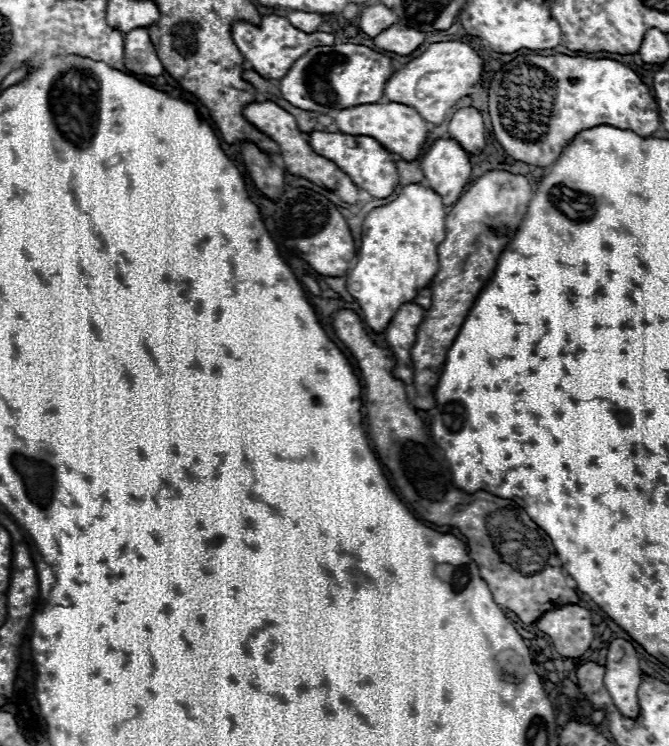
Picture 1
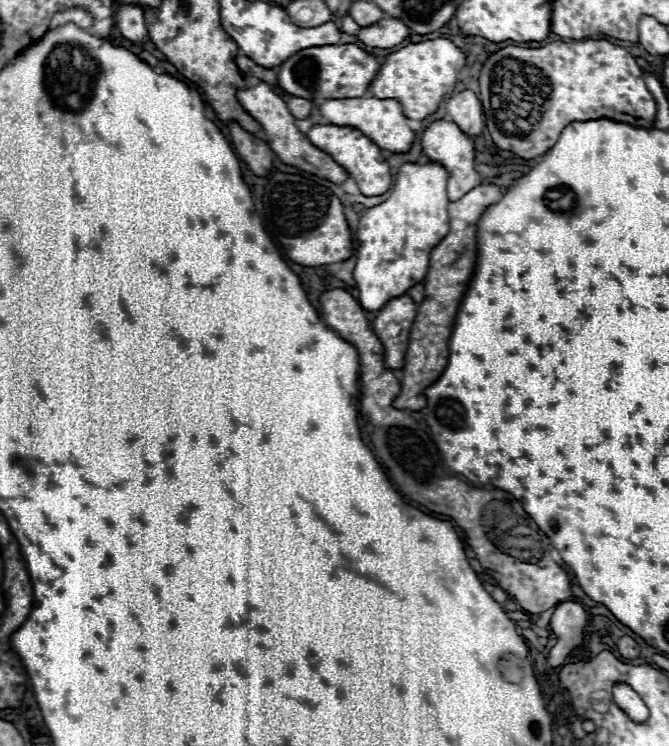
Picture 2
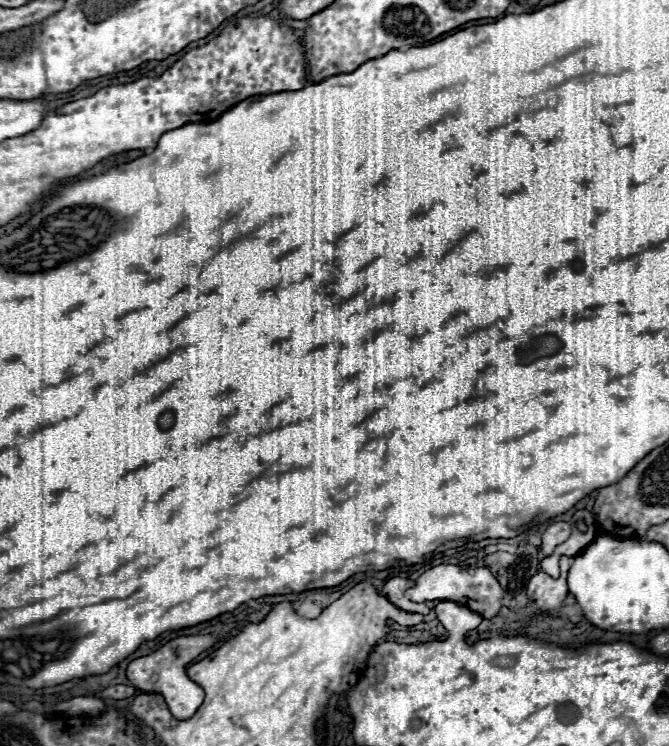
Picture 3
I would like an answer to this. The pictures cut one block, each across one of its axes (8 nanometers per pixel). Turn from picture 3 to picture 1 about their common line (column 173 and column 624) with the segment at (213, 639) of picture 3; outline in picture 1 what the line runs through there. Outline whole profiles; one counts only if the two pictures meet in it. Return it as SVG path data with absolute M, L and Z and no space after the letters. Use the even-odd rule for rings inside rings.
M622 638L612 640L606 654L606 674L604 684L610 692L616 708L630 718L638 716L636 692L642 682L642 670L638 664L638 654L634 646Z

